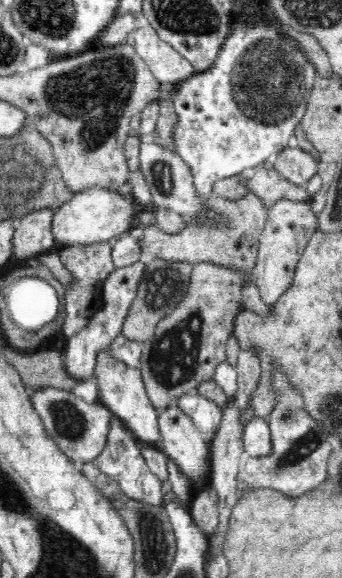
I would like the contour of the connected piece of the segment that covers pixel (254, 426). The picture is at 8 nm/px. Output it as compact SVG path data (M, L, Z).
M253 417L244 424L244 450L246 457L269 456L273 452L268 419Z

